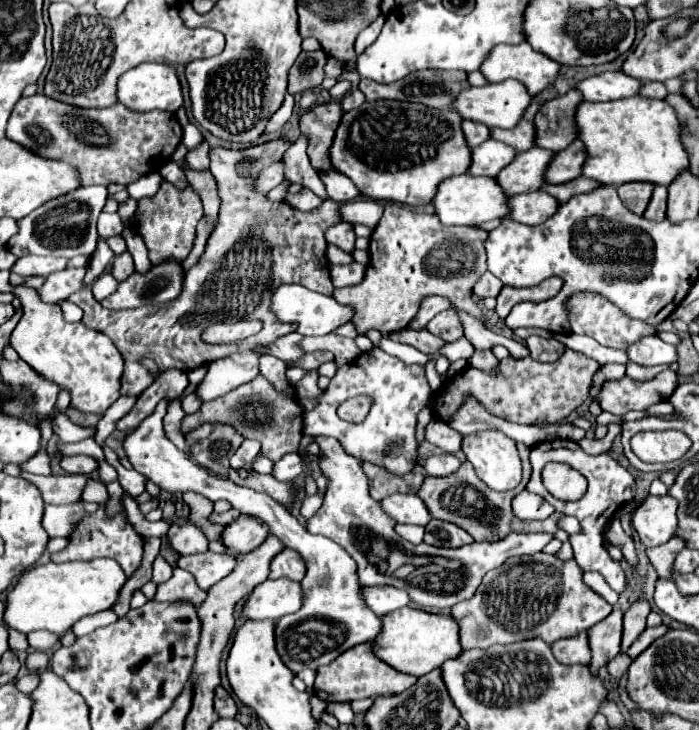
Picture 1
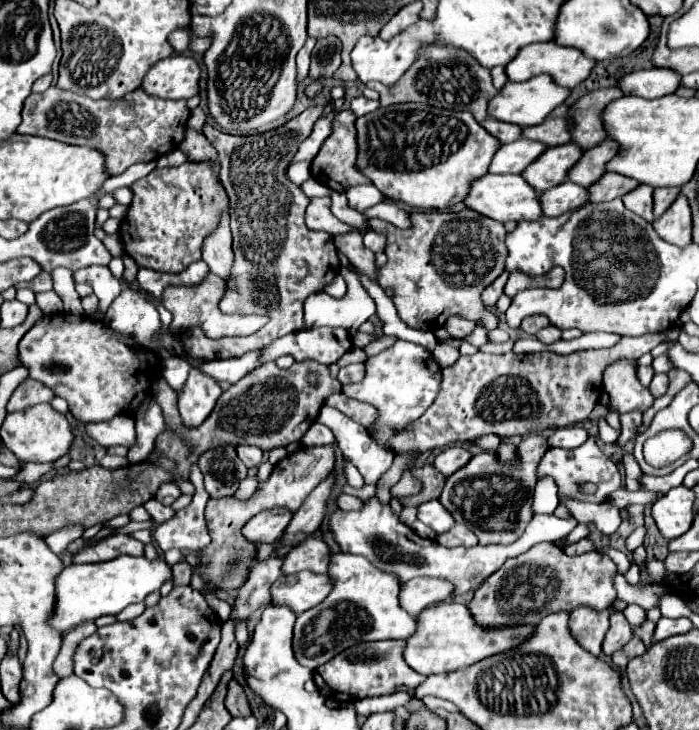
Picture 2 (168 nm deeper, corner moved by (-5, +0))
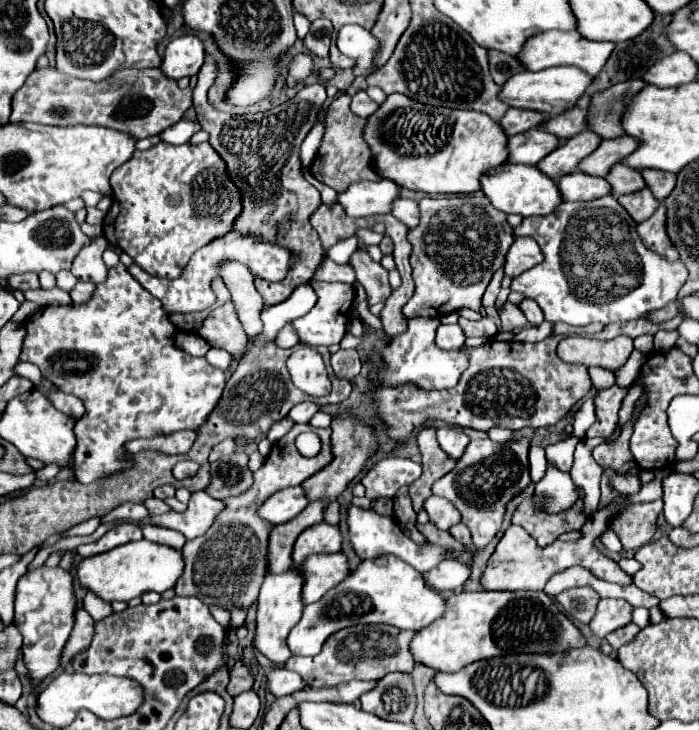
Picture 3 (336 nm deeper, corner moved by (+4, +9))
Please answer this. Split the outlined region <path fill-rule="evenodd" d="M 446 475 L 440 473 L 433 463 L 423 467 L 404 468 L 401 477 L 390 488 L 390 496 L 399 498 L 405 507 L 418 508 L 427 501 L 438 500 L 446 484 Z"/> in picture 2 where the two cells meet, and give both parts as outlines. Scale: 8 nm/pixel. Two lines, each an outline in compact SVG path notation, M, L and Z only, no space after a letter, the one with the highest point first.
M433 463L423 467L411 467L412 474L422 483L421 492L408 498L399 498L405 507L418 508L427 501L438 500L446 484L446 475L440 473Z
M411 467L404 468L401 472L401 477L390 488L390 496L393 498L408 498L421 492L422 483L411 472Z

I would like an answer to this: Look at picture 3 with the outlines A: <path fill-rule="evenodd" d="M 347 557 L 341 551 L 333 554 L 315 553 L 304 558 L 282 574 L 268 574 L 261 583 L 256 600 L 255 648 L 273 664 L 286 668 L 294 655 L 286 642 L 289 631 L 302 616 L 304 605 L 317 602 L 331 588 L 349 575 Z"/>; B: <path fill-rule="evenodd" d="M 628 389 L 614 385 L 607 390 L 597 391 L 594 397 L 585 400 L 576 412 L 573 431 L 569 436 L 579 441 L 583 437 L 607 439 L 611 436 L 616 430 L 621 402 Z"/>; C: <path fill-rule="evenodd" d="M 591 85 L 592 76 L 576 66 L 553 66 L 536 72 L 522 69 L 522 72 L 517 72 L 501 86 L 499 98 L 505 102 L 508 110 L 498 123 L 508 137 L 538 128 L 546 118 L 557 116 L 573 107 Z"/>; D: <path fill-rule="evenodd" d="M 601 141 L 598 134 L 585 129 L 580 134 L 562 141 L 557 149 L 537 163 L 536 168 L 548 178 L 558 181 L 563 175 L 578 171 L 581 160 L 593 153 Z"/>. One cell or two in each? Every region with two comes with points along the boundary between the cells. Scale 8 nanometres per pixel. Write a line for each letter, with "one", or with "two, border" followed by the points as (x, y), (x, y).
A: two, border (292, 569), (294, 568), (302, 577), (300, 599), (304, 604)
B: two, border (594, 397), (595, 419), (585, 430), (586, 436)
C: two, border (508, 107), (540, 111), (546, 117)
D: one

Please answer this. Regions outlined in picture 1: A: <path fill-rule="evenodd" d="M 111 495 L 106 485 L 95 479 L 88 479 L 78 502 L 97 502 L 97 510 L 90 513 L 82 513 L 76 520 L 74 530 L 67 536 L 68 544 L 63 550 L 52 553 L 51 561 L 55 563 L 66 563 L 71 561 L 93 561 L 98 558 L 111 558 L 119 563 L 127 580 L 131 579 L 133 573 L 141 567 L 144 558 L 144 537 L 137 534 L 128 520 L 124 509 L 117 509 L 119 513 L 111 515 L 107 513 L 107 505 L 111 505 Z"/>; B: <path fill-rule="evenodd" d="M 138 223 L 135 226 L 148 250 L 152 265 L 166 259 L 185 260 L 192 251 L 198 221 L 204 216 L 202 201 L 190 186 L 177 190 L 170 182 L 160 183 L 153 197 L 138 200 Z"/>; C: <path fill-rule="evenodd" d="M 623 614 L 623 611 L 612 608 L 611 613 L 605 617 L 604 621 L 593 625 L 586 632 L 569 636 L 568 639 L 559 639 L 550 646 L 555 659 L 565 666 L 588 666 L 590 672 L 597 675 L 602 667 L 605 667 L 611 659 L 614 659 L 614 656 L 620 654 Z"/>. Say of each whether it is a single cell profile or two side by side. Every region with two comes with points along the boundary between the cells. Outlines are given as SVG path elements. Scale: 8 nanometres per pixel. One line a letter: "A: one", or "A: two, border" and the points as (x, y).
A: one
B: one
C: two, border (586, 632), (588, 648), (590, 650), (588, 665)

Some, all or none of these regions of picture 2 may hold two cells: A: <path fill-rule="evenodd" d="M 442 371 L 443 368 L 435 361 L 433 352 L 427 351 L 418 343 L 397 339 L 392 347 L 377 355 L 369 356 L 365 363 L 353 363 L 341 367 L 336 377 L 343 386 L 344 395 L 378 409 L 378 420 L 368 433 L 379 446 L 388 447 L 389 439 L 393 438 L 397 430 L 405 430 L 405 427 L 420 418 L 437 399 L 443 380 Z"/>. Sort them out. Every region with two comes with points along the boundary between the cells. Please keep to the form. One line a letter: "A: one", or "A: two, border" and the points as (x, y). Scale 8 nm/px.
A: two, border (365, 363), (363, 378), (360, 381), (343, 386)

